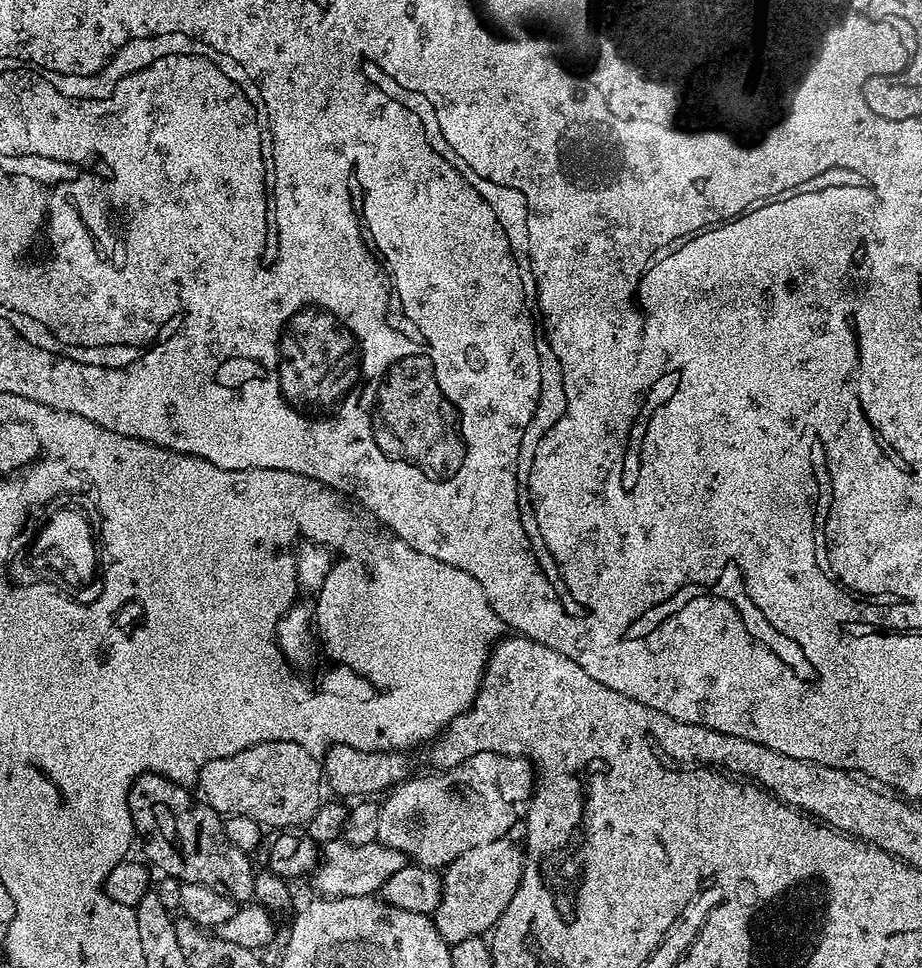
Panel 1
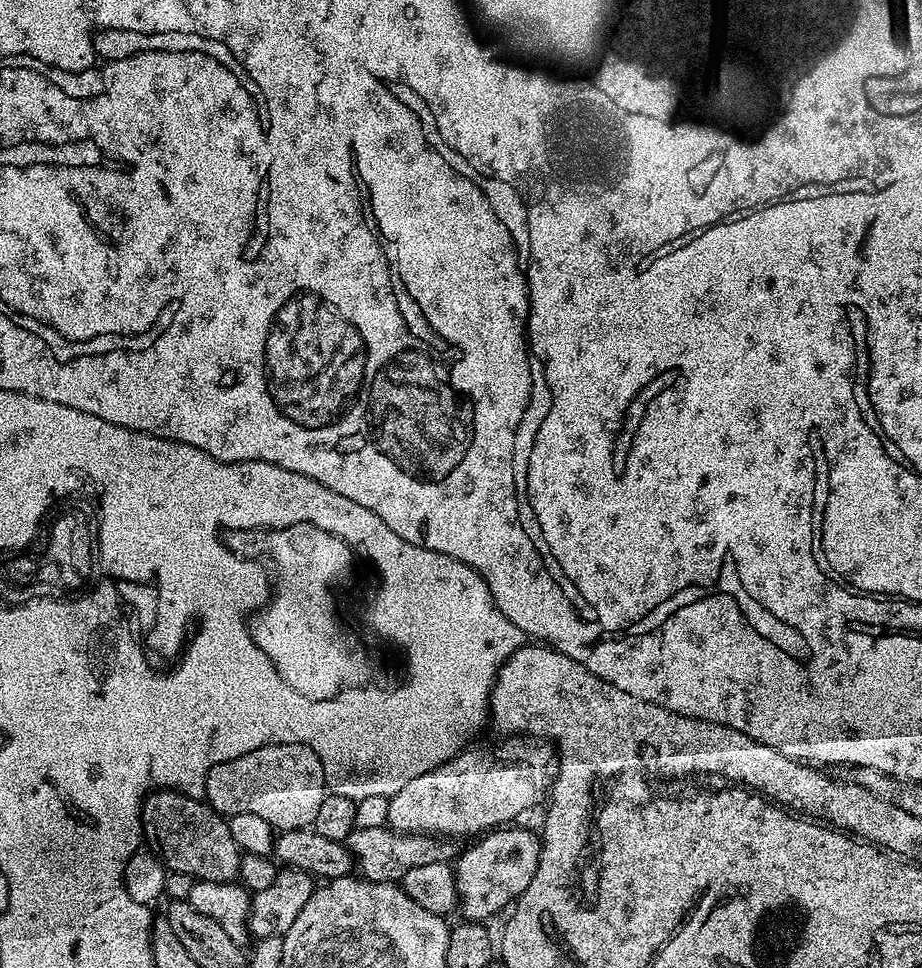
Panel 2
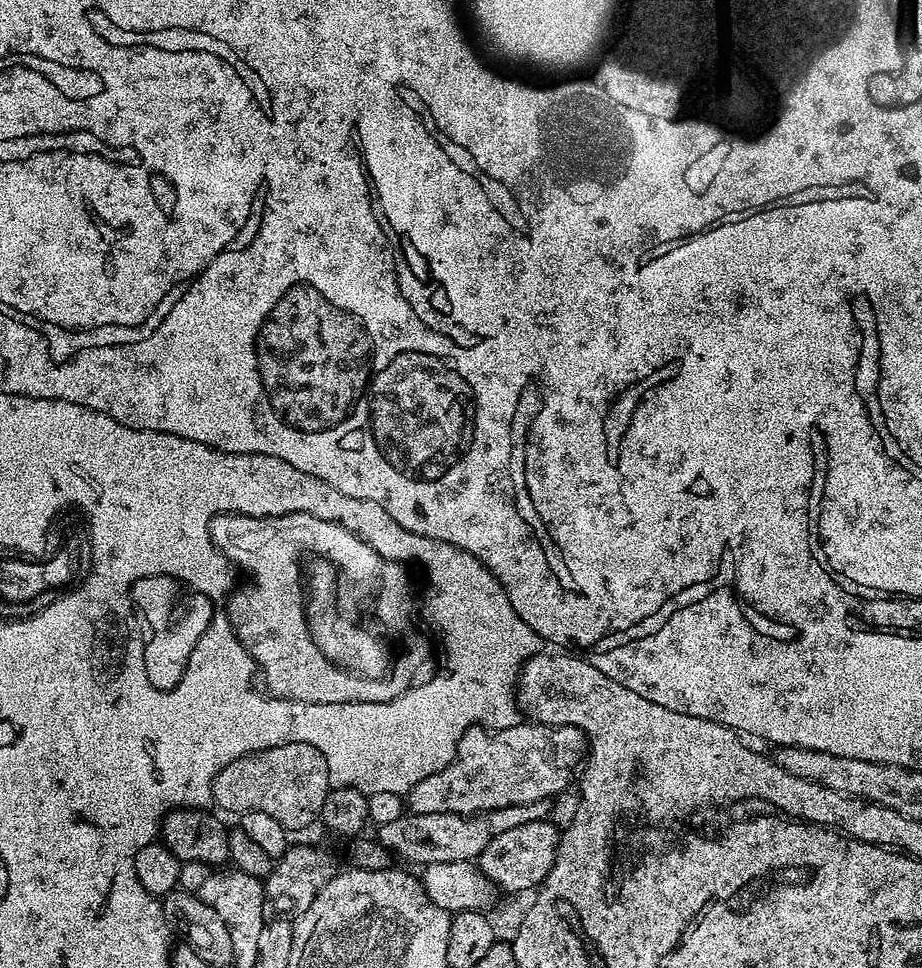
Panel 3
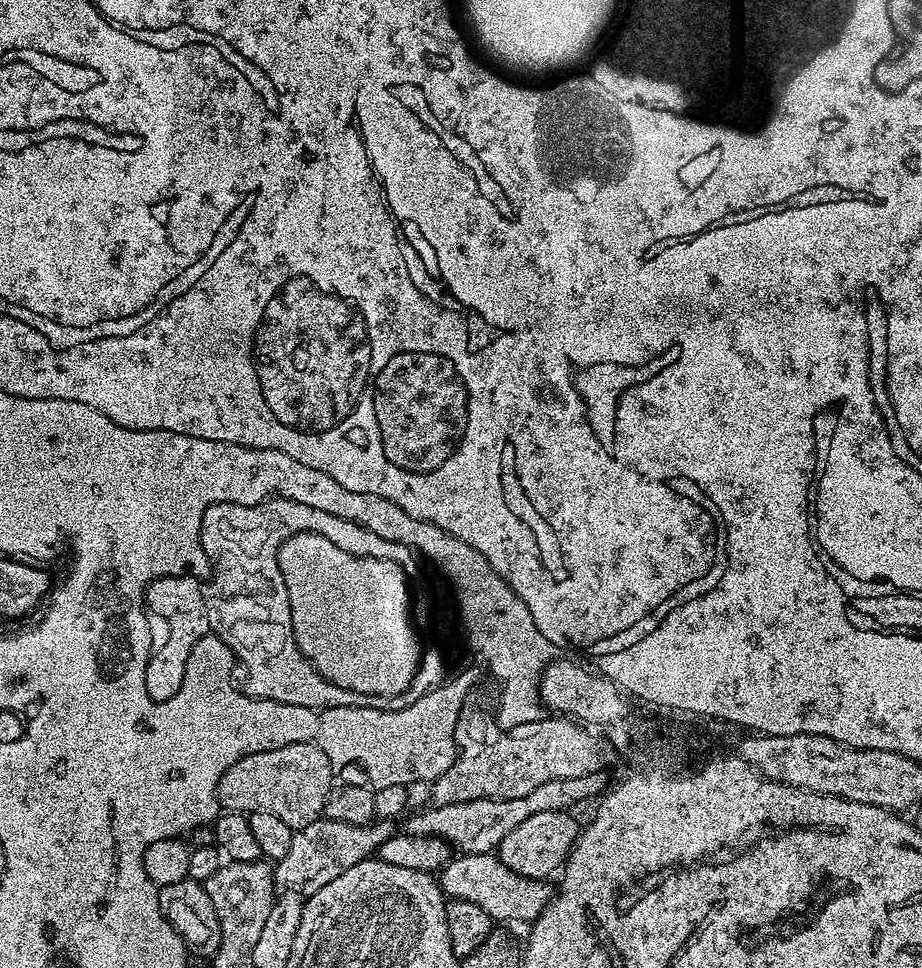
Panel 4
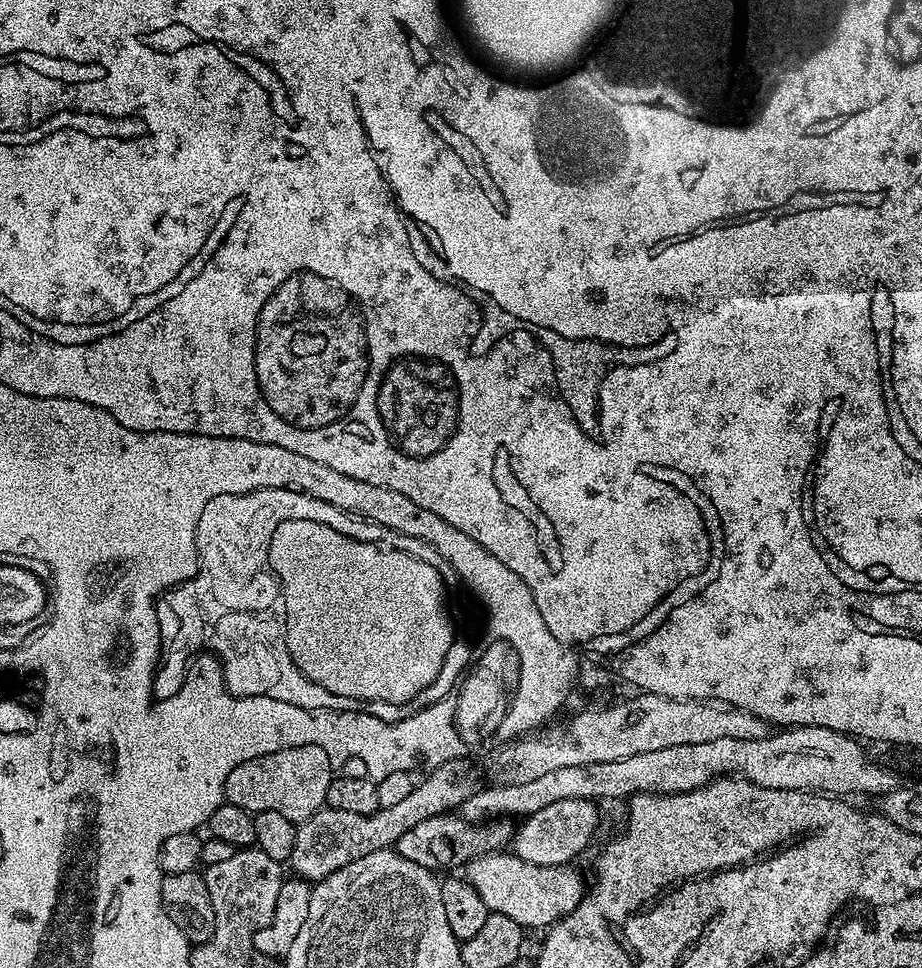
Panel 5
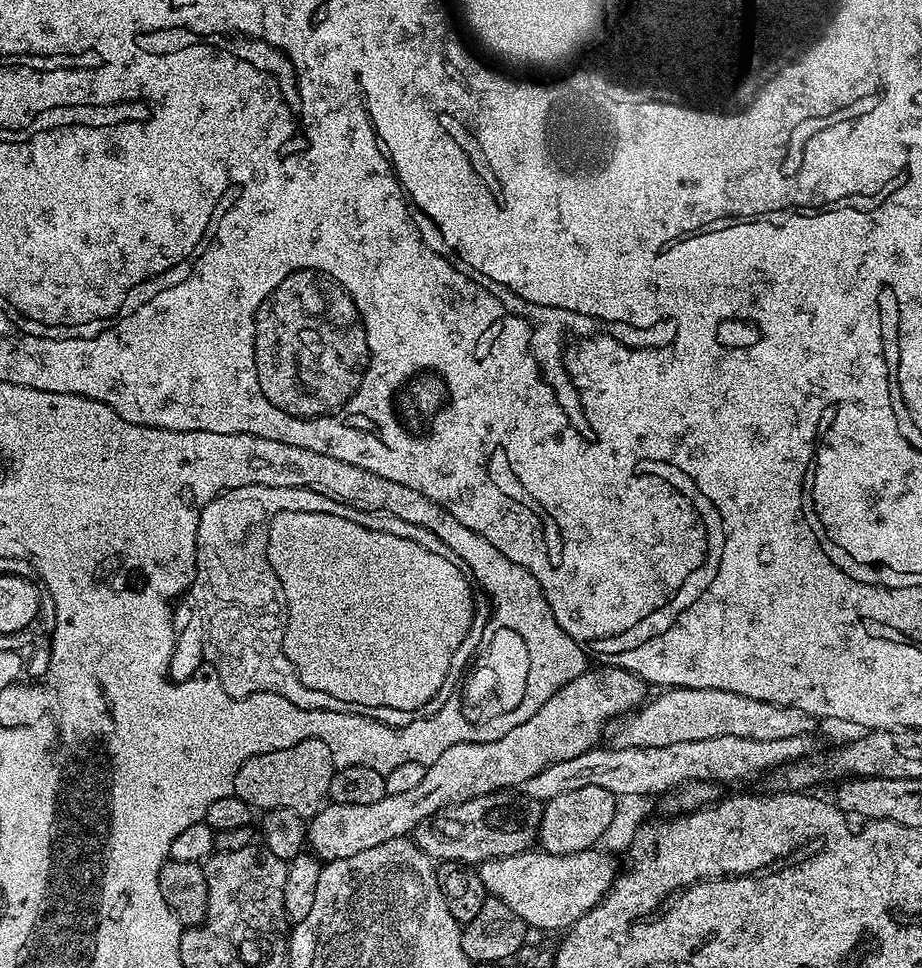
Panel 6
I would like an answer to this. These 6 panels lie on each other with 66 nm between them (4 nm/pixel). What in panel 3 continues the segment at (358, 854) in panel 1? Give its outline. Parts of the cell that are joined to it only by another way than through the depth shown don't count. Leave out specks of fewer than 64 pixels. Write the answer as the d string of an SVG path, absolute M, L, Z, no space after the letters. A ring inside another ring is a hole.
M539 800L538 802L530 802L529 804L523 804L522 806L510 806L503 808L502 810L490 810L489 812L477 812L475 816L459 816L458 814L424 814L424 815L415 815L415 814L405 814L398 818L398 822L386 822L385 824L379 825L375 829L376 836L375 839L381 845L381 847L388 849L389 852L392 853L393 857L400 858L402 856L404 859L408 860L412 864L417 864L417 866L423 866L425 864L437 864L438 862L462 862L463 860L472 862L475 861L480 855L482 854L482 850L486 850L486 846L490 846L490 842L494 842L494 838L498 838L498 834L506 834L506 830L514 830L514 826L526 826L526 822L534 822L535 820L543 820L545 817L549 815L548 813L548 806L550 806L548 800Z

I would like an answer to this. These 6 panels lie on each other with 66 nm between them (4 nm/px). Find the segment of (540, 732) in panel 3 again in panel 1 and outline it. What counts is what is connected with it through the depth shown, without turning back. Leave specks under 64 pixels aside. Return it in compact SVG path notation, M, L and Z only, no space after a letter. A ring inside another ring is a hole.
M479 751L453 768L433 771L433 776L413 775L391 789L380 804L379 843L398 850L421 868L443 870L458 854L466 854L466 850L485 842L505 839L532 799L532 762L522 756Z

